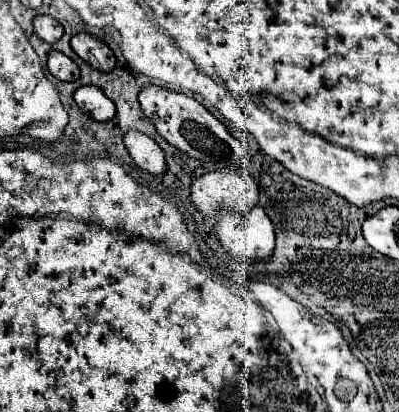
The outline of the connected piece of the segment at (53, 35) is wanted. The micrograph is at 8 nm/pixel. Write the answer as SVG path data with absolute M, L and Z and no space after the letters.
M36 16L34 18L34 32L38 34L38 38L42 38L48 44L54 44L56 40L62 38L64 28L58 20L54 20L52 16Z

